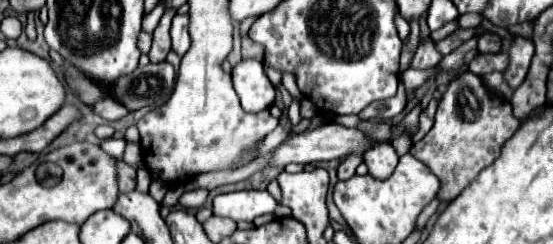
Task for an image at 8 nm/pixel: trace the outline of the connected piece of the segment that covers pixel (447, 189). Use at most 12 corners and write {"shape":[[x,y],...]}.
{"shape":[[480,75],[450,81],[410,155],[452,201],[518,127]]}

